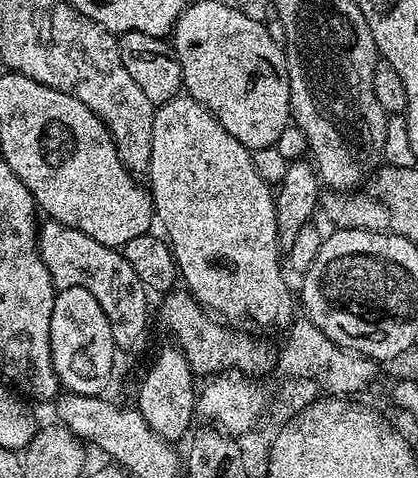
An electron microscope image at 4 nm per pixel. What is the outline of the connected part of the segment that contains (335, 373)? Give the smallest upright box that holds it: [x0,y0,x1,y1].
[277,316,378,396]

